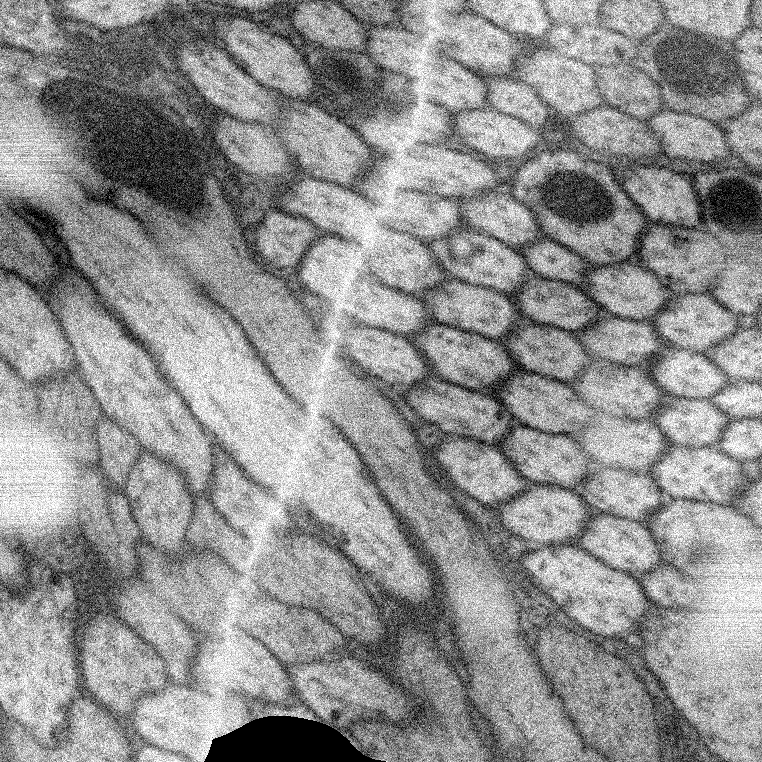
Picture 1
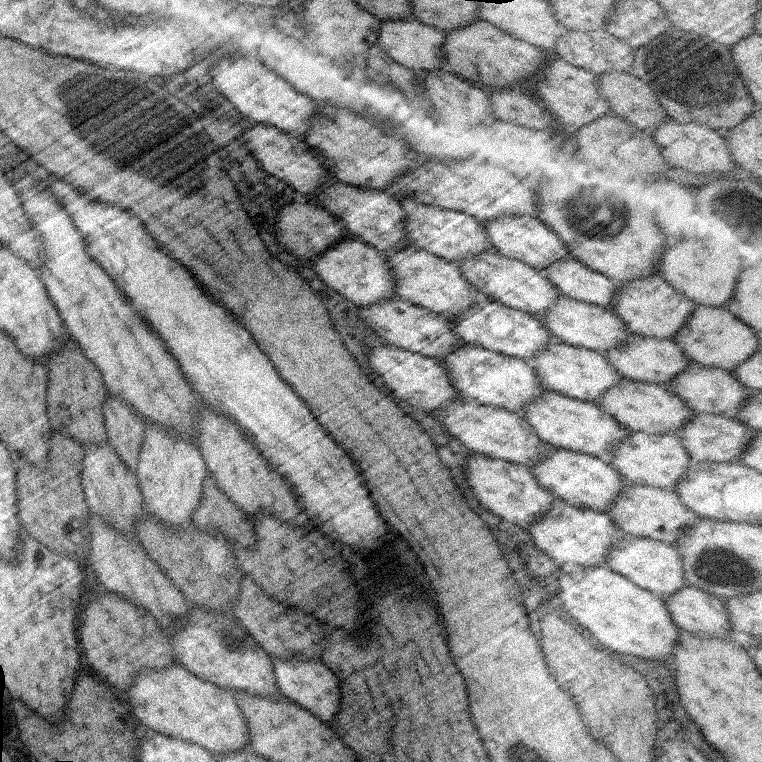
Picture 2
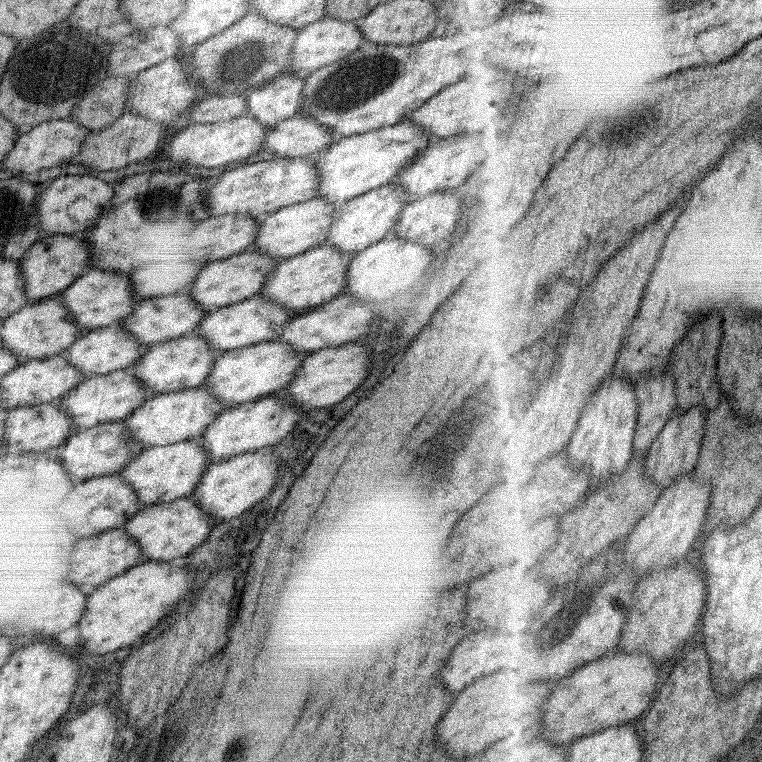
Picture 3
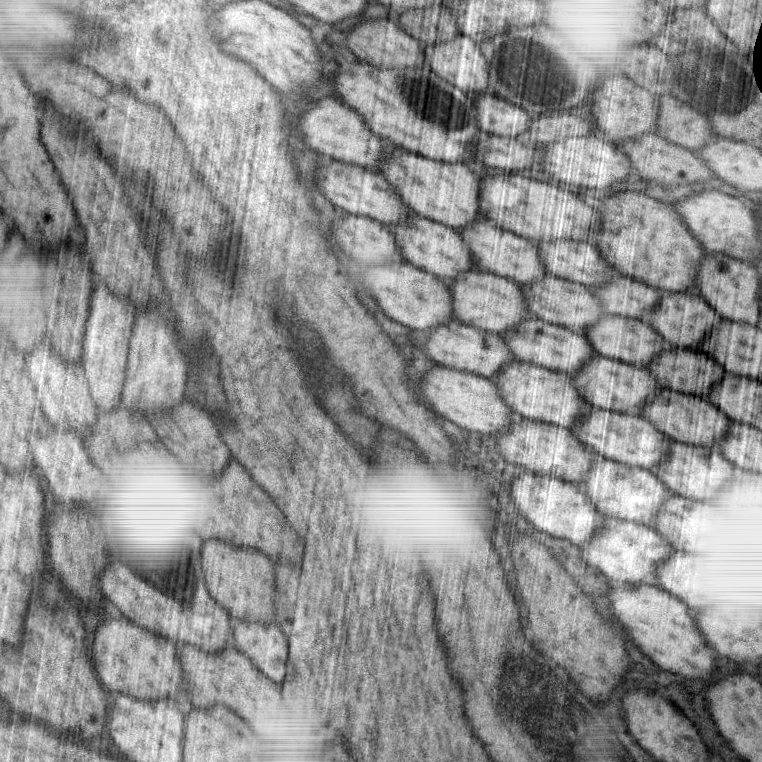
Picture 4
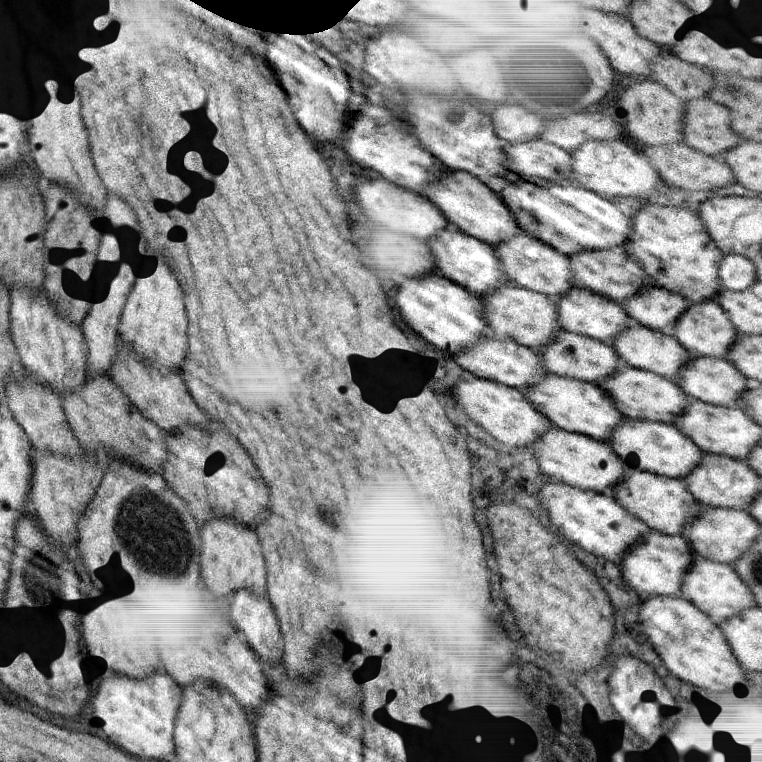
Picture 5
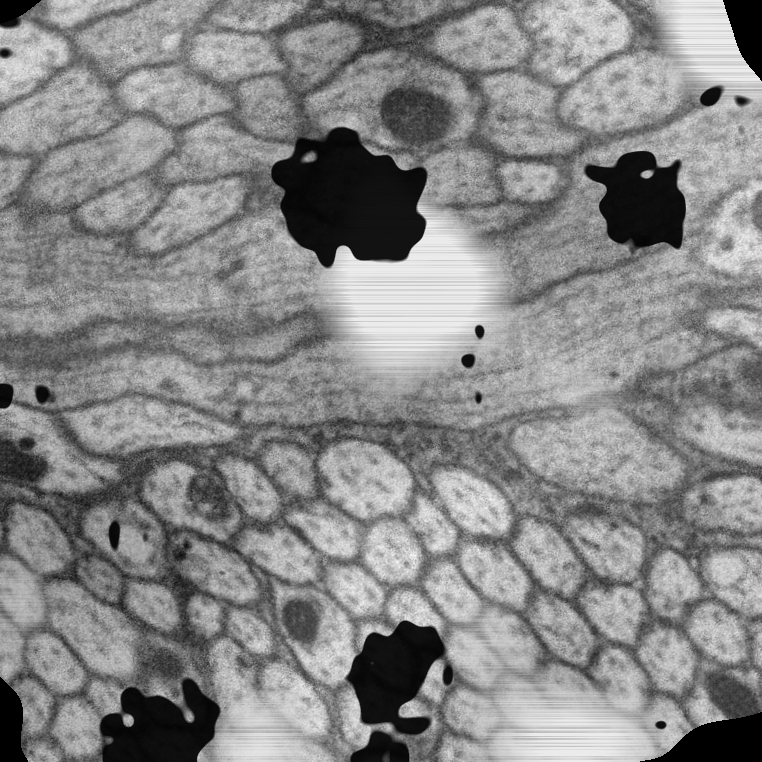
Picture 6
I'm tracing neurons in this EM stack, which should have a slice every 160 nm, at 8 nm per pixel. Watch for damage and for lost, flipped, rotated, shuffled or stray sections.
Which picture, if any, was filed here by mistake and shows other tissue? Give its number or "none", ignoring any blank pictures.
none

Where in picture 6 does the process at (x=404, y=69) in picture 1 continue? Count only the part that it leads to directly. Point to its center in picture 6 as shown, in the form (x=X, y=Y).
(x=155, y=604)

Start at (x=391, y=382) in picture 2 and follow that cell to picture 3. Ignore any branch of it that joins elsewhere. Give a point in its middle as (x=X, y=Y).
(x=327, y=376)

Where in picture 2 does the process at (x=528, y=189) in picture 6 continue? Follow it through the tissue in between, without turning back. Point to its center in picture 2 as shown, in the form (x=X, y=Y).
(x=309, y=684)

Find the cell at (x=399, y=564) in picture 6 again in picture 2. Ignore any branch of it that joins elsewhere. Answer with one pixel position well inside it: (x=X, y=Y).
(x=426, y=281)

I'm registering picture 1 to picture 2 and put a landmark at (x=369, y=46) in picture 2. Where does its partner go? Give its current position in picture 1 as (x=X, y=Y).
(x=374, y=58)

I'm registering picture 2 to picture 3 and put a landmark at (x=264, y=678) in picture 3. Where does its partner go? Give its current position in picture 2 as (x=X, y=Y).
(x=504, y=692)

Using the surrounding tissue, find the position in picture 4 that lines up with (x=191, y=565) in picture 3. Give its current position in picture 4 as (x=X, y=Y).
(x=569, y=575)

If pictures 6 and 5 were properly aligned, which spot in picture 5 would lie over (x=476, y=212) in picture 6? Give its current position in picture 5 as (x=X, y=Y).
(x=261, y=534)

